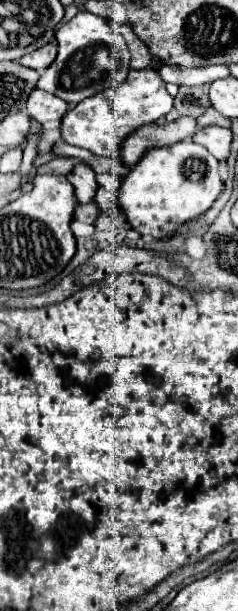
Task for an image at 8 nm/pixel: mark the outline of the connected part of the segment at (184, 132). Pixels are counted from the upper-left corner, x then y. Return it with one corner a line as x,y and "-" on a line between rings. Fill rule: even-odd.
182,116
170,124
156,126
140,126
140,130
134,130
128,140
124,140
124,146
120,146
120,162
124,166
134,166
140,156
154,146
172,146
174,142
180,142
184,138
190,138
196,132
196,118

